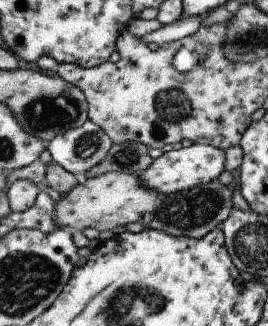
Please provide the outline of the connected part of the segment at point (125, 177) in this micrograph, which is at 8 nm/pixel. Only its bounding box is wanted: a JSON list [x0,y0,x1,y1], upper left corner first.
[54,173,233,239]

